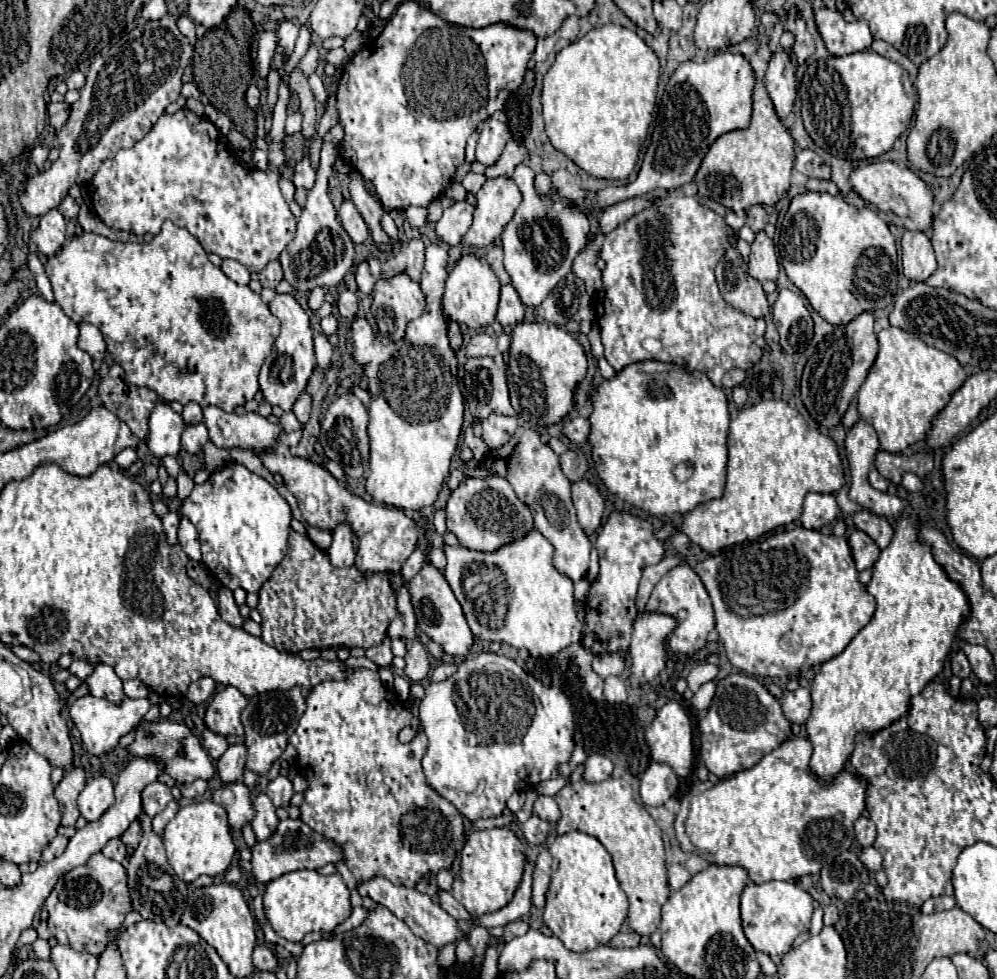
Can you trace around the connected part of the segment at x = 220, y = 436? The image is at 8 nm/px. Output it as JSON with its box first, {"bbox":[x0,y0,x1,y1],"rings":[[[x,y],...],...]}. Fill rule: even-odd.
{"bbox":[203,406,283,452],"rings":[[[207,406],[203,414],[209,440],[225,450],[249,448],[253,452],[269,452],[277,446],[277,438],[283,432],[279,424],[269,422],[257,412],[247,412],[245,408],[223,412],[217,406]]]}

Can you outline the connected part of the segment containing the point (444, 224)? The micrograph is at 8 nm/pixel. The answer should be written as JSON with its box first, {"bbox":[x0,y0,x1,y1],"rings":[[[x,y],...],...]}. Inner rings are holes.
{"bbox":[435,202,473,246],"rings":[[[455,202],[443,212],[441,220],[435,224],[435,234],[445,244],[457,246],[461,242],[461,236],[469,230],[471,220],[473,220],[473,206],[469,202]]]}

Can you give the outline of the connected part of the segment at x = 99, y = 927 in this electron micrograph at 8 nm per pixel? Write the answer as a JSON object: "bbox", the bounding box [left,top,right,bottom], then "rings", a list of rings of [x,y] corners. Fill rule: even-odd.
{"bbox":[45,852,131,956],"rings":[[[101,852],[93,854],[85,866],[73,868],[59,878],[45,900],[45,910],[49,912],[47,926],[59,944],[99,956],[107,948],[111,934],[121,928],[125,914],[131,912],[127,872],[119,862],[109,860]]]}

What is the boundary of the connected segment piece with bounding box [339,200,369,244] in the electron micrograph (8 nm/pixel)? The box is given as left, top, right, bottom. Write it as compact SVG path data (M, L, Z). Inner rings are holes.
M345 200L343 206L339 208L339 220L355 244L363 244L369 238L369 230L365 228L361 214L357 212L357 208L351 200Z

